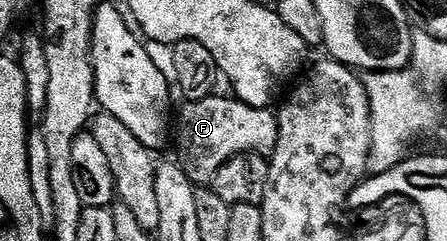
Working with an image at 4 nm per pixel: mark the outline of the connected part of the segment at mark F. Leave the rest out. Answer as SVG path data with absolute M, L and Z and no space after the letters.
M212 95L186 102L175 125L177 164L194 186L208 186L215 173L233 156L270 156L278 141L278 121L270 108L249 106L235 97Z

